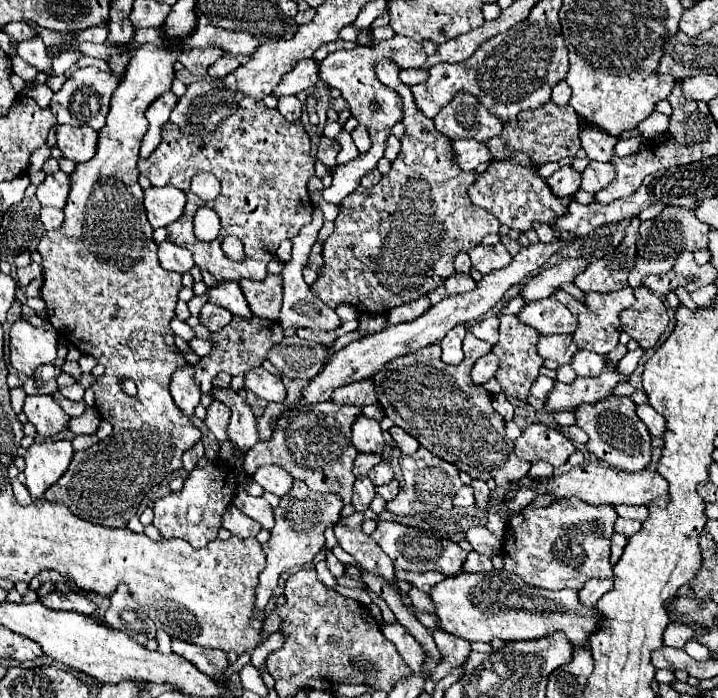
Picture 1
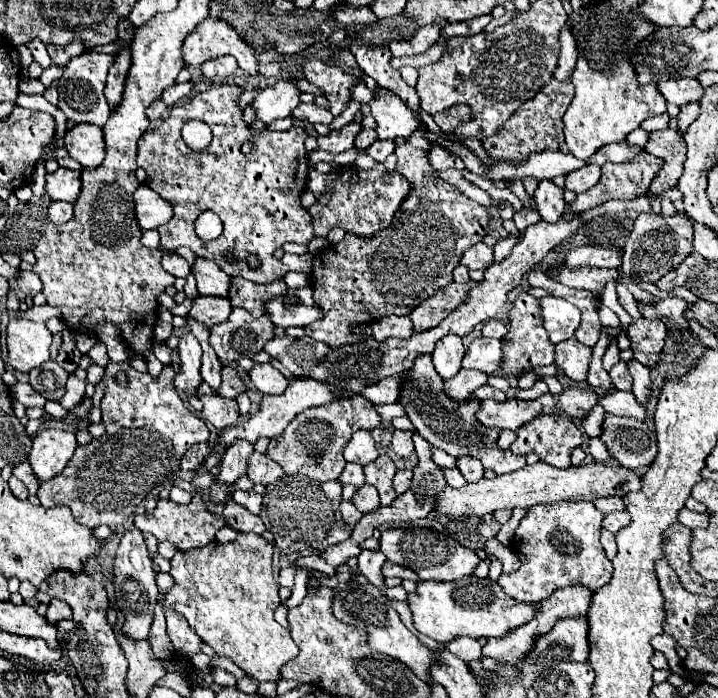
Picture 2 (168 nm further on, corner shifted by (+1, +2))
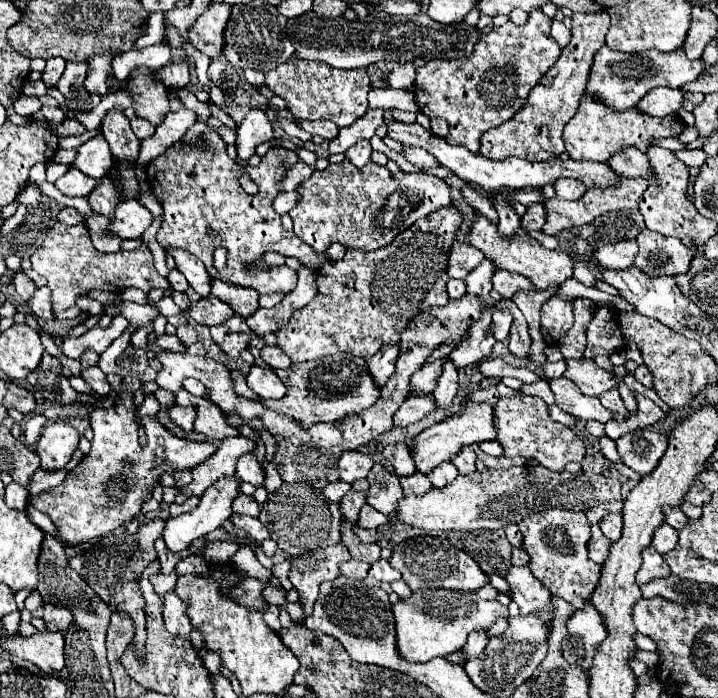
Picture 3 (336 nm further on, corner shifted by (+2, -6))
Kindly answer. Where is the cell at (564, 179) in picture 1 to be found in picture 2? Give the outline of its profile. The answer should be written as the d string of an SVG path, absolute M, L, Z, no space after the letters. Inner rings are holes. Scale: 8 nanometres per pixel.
M542 180L534 192L534 200L538 206L538 212L542 220L546 222L556 222L562 212L566 210L566 200L564 200L564 188L556 186L552 180Z

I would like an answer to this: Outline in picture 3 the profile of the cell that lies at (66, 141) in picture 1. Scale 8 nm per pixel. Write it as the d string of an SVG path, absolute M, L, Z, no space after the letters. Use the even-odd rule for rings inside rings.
M97 134L91 140L87 140L83 146L77 150L77 158L73 162L75 168L79 168L83 174L101 180L111 168L113 168L113 156L109 150L107 140Z

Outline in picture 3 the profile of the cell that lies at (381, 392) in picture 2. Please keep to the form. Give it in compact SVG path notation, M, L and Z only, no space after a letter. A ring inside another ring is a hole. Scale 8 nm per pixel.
M433 360L433 362L425 364L419 372L415 372L413 378L411 378L413 394L417 394L417 392L431 394L437 386L437 380L439 380L441 372L443 372L443 364L445 364L445 360Z

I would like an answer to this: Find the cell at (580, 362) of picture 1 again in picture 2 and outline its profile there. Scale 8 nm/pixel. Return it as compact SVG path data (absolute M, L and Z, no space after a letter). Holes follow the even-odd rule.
M602 328L602 338L598 340L598 344L592 348L592 358L590 358L590 372L588 372L588 378L586 382L594 388L600 388L600 390L610 390L612 388L612 380L608 376L608 372L602 368L602 356L606 352L606 346L610 342L610 334L620 334L622 330L620 328Z

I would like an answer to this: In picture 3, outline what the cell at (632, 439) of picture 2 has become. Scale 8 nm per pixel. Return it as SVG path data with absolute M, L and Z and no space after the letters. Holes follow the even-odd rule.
M635 430L617 440L617 450L623 462L641 476L657 468L661 456L667 450L667 436L653 430Z

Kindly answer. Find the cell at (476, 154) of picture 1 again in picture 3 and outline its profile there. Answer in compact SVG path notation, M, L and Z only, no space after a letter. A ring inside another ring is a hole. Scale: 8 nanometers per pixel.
M403 146L403 156L415 164L417 168L437 168L439 162L423 148L409 148L409 146Z

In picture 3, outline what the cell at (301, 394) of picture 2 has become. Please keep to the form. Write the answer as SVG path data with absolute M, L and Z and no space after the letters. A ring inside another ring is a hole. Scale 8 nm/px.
M245 436L225 438L221 442L219 450L209 460L205 460L203 464L199 464L197 468L191 470L193 480L191 480L191 484L179 488L175 502L183 504L189 496L203 496L203 492L213 482L217 482L219 478L225 478L225 476L233 476L237 456L253 452L253 448L255 448L255 442L251 438L245 438Z

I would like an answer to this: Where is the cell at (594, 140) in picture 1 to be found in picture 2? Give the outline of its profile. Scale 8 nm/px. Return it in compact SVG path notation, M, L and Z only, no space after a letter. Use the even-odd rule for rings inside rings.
M626 142L610 144L610 146L606 146L606 148L600 148L594 156L590 156L590 162L598 164L598 166L604 166L604 164L608 164L608 162L628 162L628 160L632 160L638 152L640 152L640 148L628 146Z

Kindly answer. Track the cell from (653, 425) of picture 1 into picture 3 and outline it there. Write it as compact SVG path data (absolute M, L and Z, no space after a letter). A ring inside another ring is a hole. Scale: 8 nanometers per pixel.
M555 378L549 382L549 386L555 394L555 404L567 414L581 420L597 420L601 424L607 424L611 420L611 412L603 408L599 398L585 396L583 392L579 392L577 386L571 384L571 380Z

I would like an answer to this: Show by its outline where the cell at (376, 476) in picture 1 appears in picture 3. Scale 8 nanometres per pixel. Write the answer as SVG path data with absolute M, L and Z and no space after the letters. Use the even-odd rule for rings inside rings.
M375 464L373 470L367 476L369 480L369 492L367 492L367 502L383 512L383 514L393 514L397 502L403 498L403 488L399 484L399 478L393 472L387 472L385 466Z

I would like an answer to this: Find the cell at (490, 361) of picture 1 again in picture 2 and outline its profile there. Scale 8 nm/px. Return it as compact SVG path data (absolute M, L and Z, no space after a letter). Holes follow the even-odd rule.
M460 370L454 378L446 380L444 392L446 392L450 398L464 400L464 398L468 398L476 388L484 386L486 380L488 380L488 374L482 372L482 370Z

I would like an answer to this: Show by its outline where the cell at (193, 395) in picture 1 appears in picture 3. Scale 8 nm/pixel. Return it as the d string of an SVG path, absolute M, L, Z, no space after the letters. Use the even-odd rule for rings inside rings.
M179 326L177 328L177 338L185 344L185 346L191 346L195 340L197 340L197 332L195 332L195 328L193 326Z

